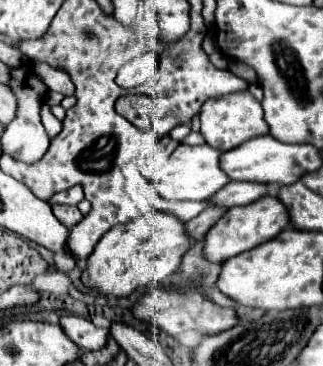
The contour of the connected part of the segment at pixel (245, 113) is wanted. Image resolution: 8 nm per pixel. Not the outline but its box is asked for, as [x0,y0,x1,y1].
[201,91,269,151]

